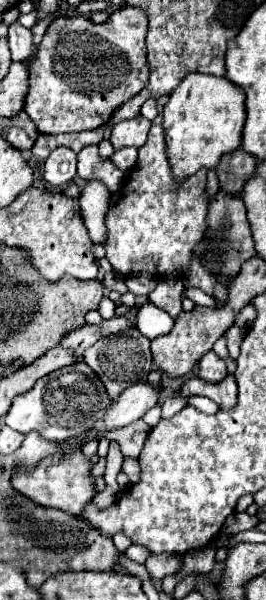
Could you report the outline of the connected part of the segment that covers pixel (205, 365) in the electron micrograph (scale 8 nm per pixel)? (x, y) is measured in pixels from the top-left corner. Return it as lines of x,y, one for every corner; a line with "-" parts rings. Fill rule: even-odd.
209,351
207,355
201,357
201,361
199,361
199,377
201,379
215,383
215,381
221,381
225,375
227,375
227,365
217,353

